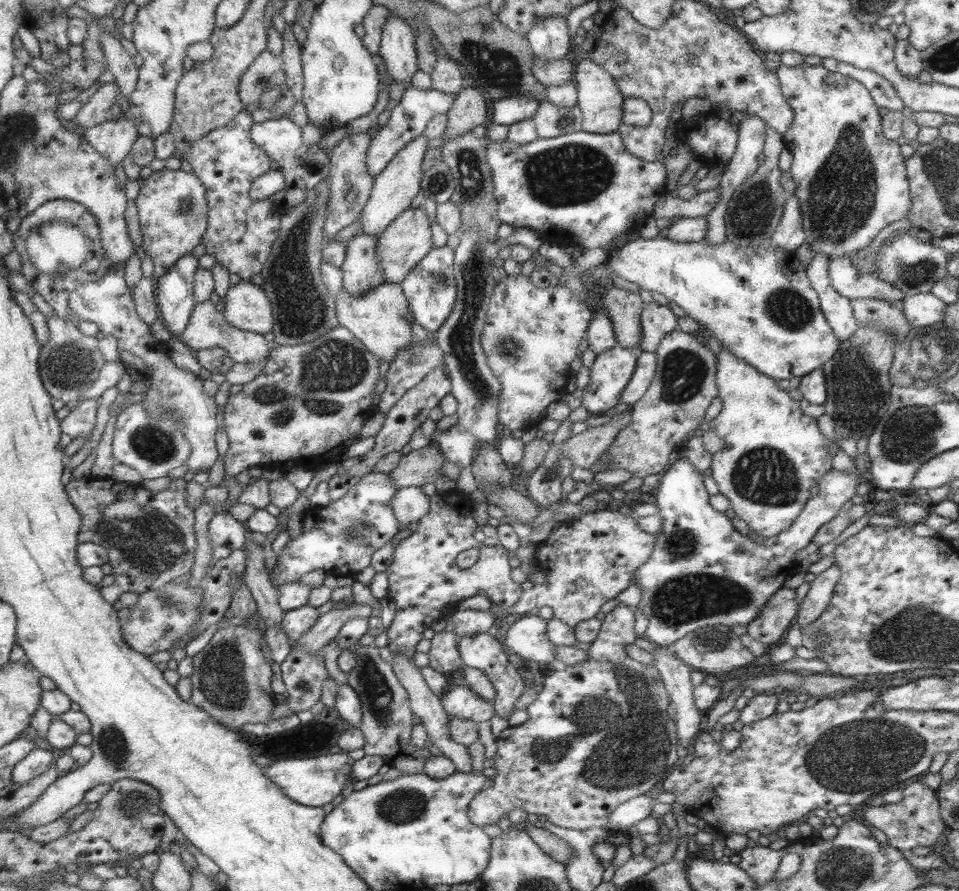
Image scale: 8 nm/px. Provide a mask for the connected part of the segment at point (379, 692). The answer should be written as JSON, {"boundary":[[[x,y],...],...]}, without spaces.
{"boundary":[[[358,641],[345,649],[354,652],[355,663],[353,668],[345,673],[345,678],[361,702],[362,717],[358,729],[365,738],[365,745],[362,748],[364,755],[381,756],[389,768],[397,766],[401,771],[400,776],[422,773],[425,759],[432,755],[428,752],[427,745],[419,749],[411,746],[409,742],[412,710],[408,694],[397,680],[389,661],[381,660],[376,647],[361,646]]]}

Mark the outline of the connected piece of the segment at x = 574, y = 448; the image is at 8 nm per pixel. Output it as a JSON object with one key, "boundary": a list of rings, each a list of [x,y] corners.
{"boundary":[[[631,408],[615,415],[610,421],[566,438],[558,448],[560,453],[579,468],[589,469],[605,453],[613,438],[631,420]]]}

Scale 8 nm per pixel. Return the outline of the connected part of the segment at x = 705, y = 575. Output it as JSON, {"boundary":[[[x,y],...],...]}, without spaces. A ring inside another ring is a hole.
{"boundary":[[[682,454],[661,476],[656,491],[656,505],[660,510],[662,527],[653,538],[653,549],[646,561],[638,566],[632,582],[641,587],[638,608],[647,616],[648,625],[643,637],[655,645],[667,646],[679,640],[684,634],[704,626],[733,624],[746,625],[755,618],[768,598],[783,587],[784,579],[792,572],[795,564],[793,555],[806,547],[817,528],[831,520],[844,502],[854,494],[860,478],[840,469],[828,470],[816,483],[818,492],[803,505],[803,508],[783,532],[777,536],[763,538],[761,544],[754,544],[747,535],[742,536],[731,526],[723,512],[717,512],[707,501],[710,496],[703,487],[702,473]]]}

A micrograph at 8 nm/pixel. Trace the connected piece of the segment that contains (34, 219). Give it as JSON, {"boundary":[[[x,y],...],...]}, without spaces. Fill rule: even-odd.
{"boundary":[[[69,199],[48,200],[22,217],[17,227],[17,238],[13,238],[13,250],[19,254],[21,262],[18,272],[29,286],[35,289],[35,293],[41,295],[53,309],[54,316],[68,321],[71,314],[69,294],[85,283],[99,281],[112,265],[105,256],[99,233],[96,218],[82,204]]]}

